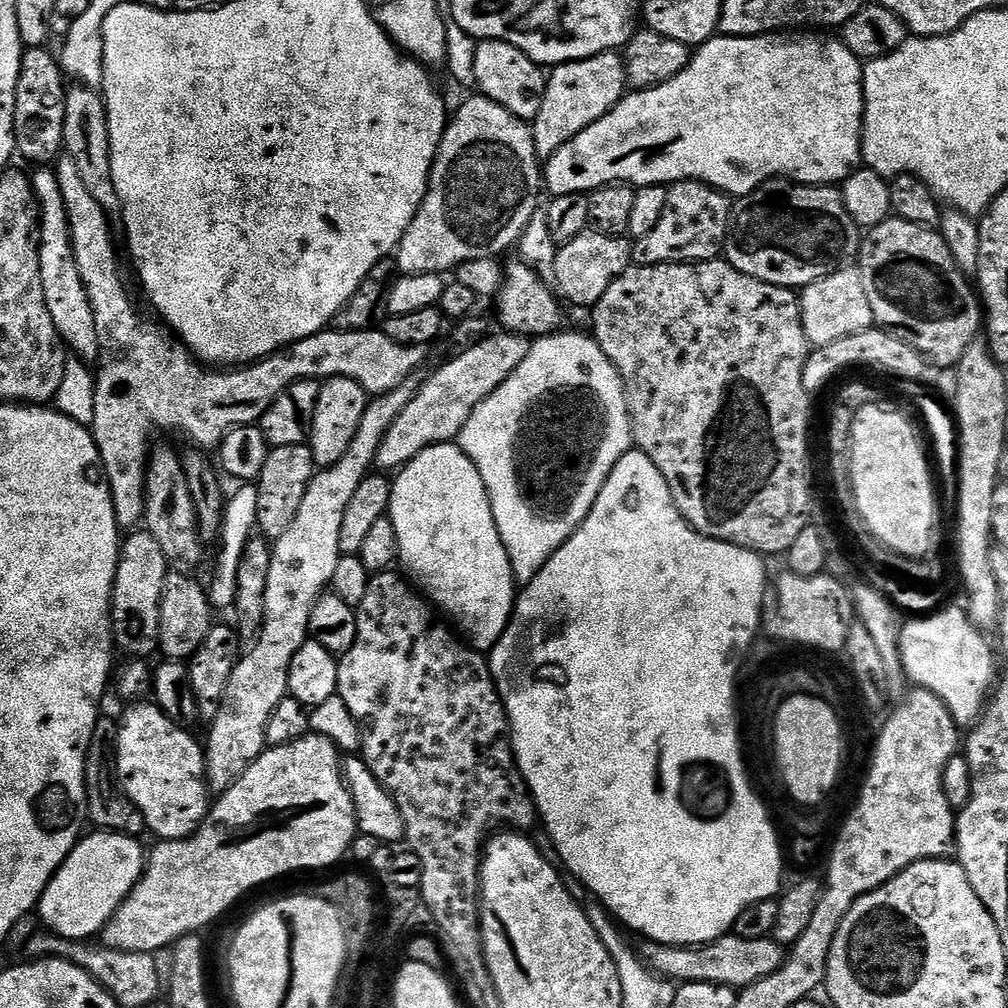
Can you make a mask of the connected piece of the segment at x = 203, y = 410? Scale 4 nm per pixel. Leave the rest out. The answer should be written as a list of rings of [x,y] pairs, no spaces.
[[[64,154],[55,161],[54,171],[58,180],[60,200],[66,204],[66,214],[70,222],[74,262],[78,262],[78,274],[82,274],[82,282],[86,286],[86,294],[94,310],[94,326],[98,326],[100,369],[97,367],[94,372],[96,377],[94,422],[90,426],[90,431],[98,446],[100,467],[104,470],[104,479],[108,481],[112,505],[116,508],[117,528],[132,530],[143,521],[144,473],[148,470],[150,445],[153,443],[152,431],[155,428],[160,432],[177,432],[178,435],[185,436],[192,443],[189,445],[197,449],[212,450],[219,445],[230,429],[259,422],[262,414],[266,414],[266,410],[274,402],[274,398],[278,398],[278,394],[282,394],[282,390],[286,390],[286,386],[290,386],[295,380],[323,382],[329,380],[331,376],[341,376],[358,382],[358,386],[362,386],[370,394],[383,394],[409,383],[416,368],[423,366],[425,349],[390,342],[390,338],[386,338],[382,330],[363,332],[325,330],[288,345],[286,350],[265,356],[259,362],[240,366],[235,370],[213,370],[205,366],[189,352],[187,346],[180,343],[179,339],[169,335],[155,319],[152,321],[140,316],[139,310],[132,305],[132,296],[124,285],[123,274],[120,273],[116,244],[112,241],[113,225],[108,215],[98,206],[98,202],[94,202],[94,198],[86,191],[86,186],[82,186],[78,166],[74,166],[71,158]]]

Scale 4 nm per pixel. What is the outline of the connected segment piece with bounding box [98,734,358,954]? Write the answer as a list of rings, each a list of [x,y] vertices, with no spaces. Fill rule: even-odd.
[[[309,734],[289,744],[268,748],[227,790],[215,797],[214,803],[209,807],[207,818],[194,835],[188,836],[185,840],[161,840],[155,845],[157,848],[153,852],[151,849],[147,853],[140,880],[134,886],[134,890],[130,890],[122,906],[118,906],[118,910],[112,915],[104,931],[100,933],[99,943],[105,949],[114,951],[159,953],[159,948],[167,949],[183,936],[199,933],[201,931],[199,928],[214,923],[239,896],[246,895],[251,888],[256,888],[259,884],[268,884],[271,880],[286,875],[287,872],[300,872],[303,868],[328,868],[331,864],[338,863],[343,858],[344,851],[351,846],[352,839],[357,839],[357,836],[356,811],[352,805],[352,795],[348,793],[348,785],[344,782],[342,753],[333,740],[327,740],[325,736]]]

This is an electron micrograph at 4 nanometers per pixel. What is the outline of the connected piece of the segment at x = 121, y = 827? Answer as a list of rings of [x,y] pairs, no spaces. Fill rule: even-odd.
[[[108,714],[101,715],[94,726],[94,734],[88,747],[88,757],[84,763],[84,785],[88,803],[86,816],[91,823],[92,820],[96,823],[97,829],[140,838],[146,832],[142,814],[138,810],[138,806],[134,806],[134,802],[130,802],[128,795],[120,789],[120,782],[116,779],[117,727],[117,721],[111,720]]]

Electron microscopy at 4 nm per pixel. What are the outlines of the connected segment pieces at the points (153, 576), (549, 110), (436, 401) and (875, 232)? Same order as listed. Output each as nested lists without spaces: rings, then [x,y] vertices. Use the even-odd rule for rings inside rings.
[[[136,530],[123,537],[112,587],[112,638],[115,647],[128,655],[125,657],[148,658],[144,656],[157,651],[164,579],[169,571],[170,562],[162,554],[162,546],[147,530]]]
[[[609,50],[585,60],[569,64],[557,64],[547,73],[546,98],[542,98],[542,110],[531,121],[536,155],[547,158],[554,155],[566,142],[570,142],[586,126],[594,126],[598,118],[605,116],[626,95],[626,77],[623,59]]]
[[[496,330],[493,336],[488,334],[469,343],[465,352],[446,361],[421,388],[413,391],[408,405],[390,422],[378,446],[375,467],[381,473],[392,474],[422,454],[422,450],[455,441],[477,406],[518,370],[522,358],[526,358],[529,343],[527,336]]]
[[[895,218],[883,220],[877,228],[871,229],[863,237],[858,249],[858,267],[862,278],[862,290],[866,290],[866,302],[870,302],[873,321],[883,328],[885,332],[894,334],[894,338],[902,338],[902,342],[914,346],[914,350],[918,350],[924,355],[925,361],[931,362],[938,367],[951,368],[960,361],[962,354],[966,354],[966,350],[971,344],[977,343],[979,336],[976,335],[979,332],[981,335],[982,332],[982,305],[973,285],[970,283],[969,277],[960,271],[959,266],[954,262],[954,254],[950,254],[950,246],[946,246],[946,242],[940,237],[940,233],[935,227],[923,228],[921,224]]]

